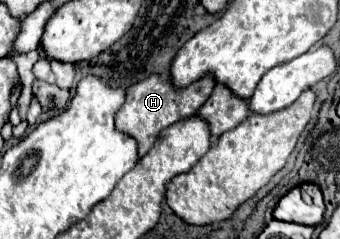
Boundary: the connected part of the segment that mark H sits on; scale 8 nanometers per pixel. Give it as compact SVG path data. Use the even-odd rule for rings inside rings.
M160 74L148 76L128 88L126 102L116 114L116 128L122 132L128 132L132 138L136 138L136 142L140 146L140 158L142 158L154 146L160 130L174 124L180 118L188 118L188 116L196 114L200 110L200 106L212 94L214 86L216 86L216 80L212 74L202 76L200 80L196 80L194 84L186 86L186 88L176 88L170 78L164 80Z

